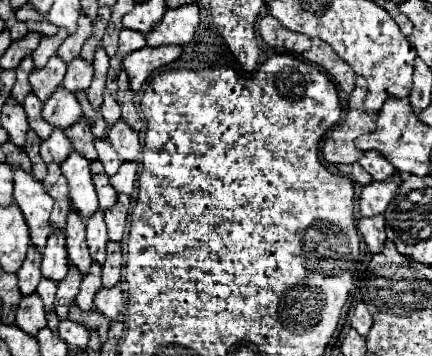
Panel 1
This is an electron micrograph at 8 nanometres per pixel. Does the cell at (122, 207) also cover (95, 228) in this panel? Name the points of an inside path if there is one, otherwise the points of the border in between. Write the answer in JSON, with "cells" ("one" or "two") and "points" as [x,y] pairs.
{"cells":"two","points":[[104,211],[104,220],[107,224],[109,240]]}

